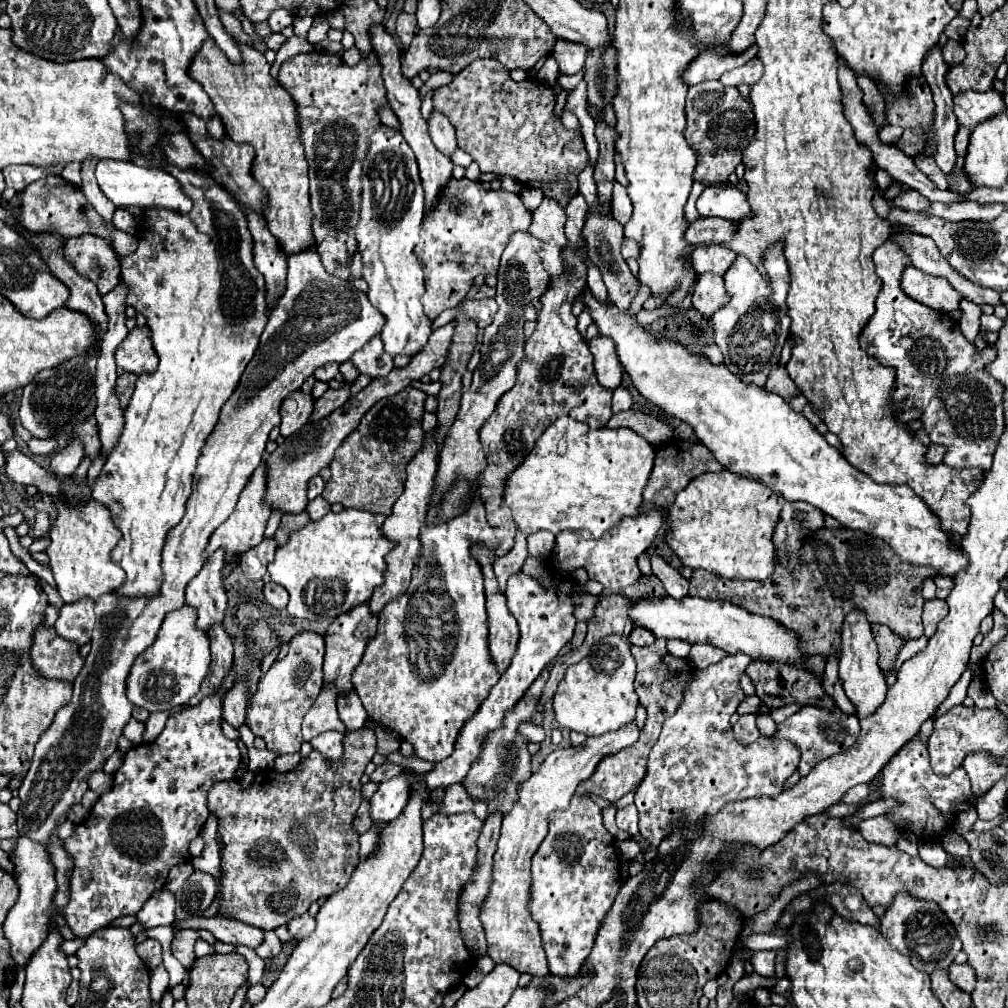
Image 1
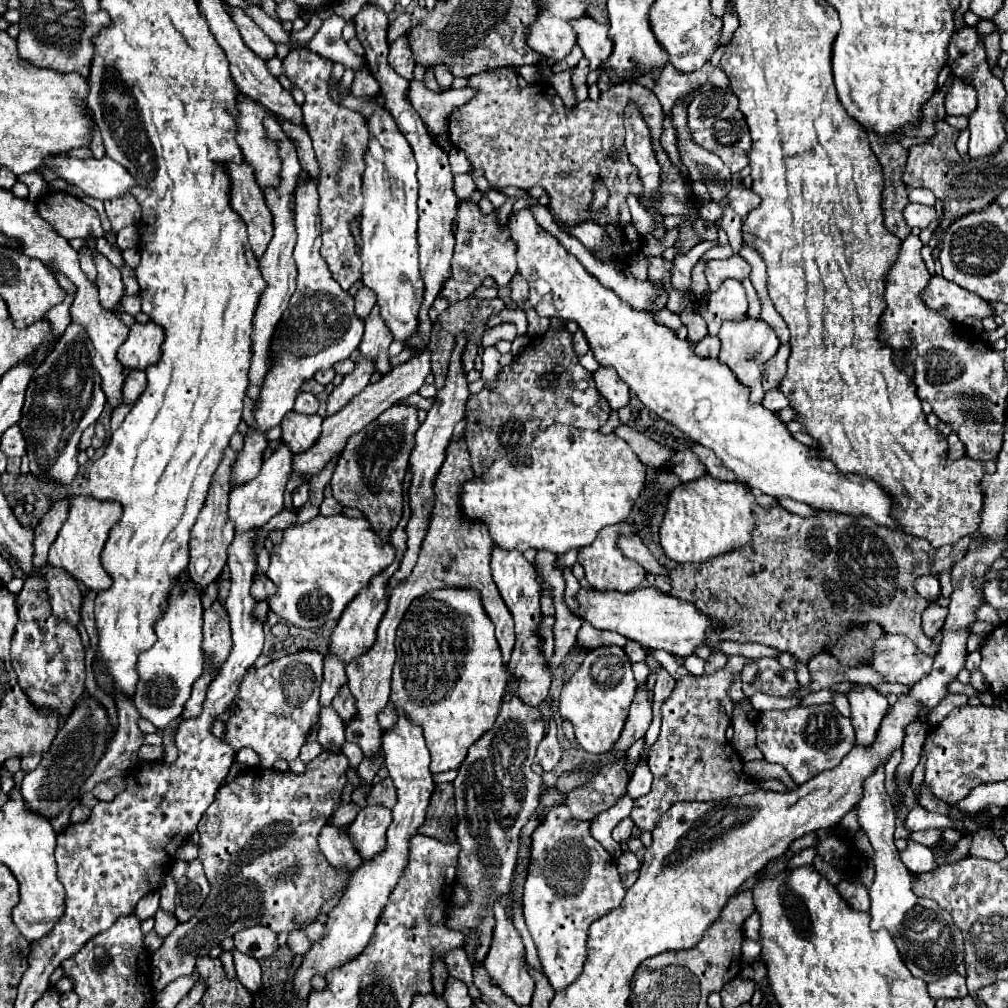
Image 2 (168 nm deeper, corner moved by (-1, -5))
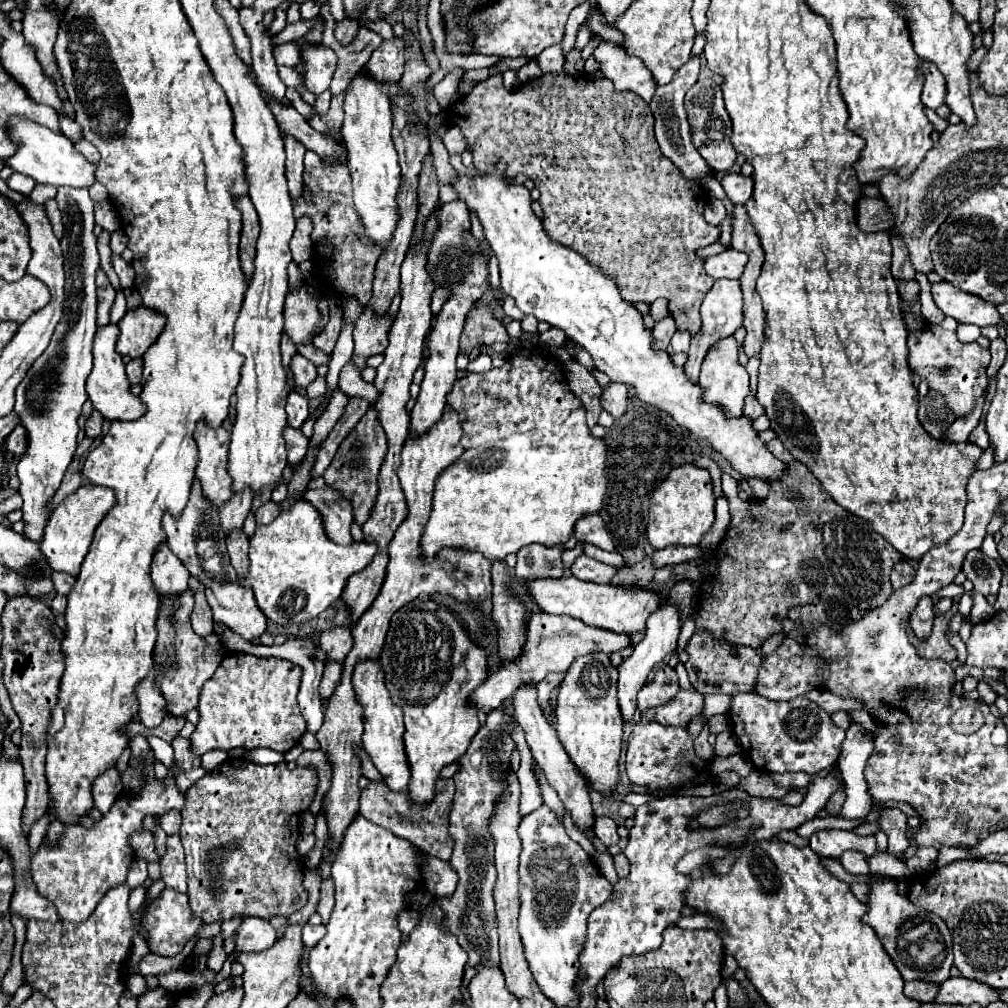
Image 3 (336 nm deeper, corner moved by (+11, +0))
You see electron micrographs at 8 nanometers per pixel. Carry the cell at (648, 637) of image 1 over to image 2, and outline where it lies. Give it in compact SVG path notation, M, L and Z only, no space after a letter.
M627 641L627 645L623 647L625 649L625 653L629 655L629 659L631 659L631 663L637 663L637 661L643 661L645 659L645 651L643 651L643 647L641 645L637 645L635 641Z

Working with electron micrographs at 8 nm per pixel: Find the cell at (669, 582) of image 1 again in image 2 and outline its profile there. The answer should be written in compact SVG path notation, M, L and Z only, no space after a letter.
M635 535L633 537L621 537L617 541L617 547L619 547L619 551L623 551L625 557L635 559L647 573L655 573L655 575L667 575L669 573L669 569L659 565L655 561L655 557L649 553L649 549L645 547L645 543L641 539L637 539Z

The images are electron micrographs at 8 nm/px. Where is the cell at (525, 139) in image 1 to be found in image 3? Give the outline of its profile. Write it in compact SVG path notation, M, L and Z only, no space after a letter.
M501 74L487 78L485 82L479 82L467 96L461 96L455 104L451 104L445 112L445 122L451 126L459 126L465 142L467 142L467 150L473 154L473 166L481 172L481 174L491 174L493 170L497 170L497 164L503 162L505 164L505 178L513 178L517 174L525 174L527 178L531 178L535 182L535 186L539 188L541 196L539 196L539 204L543 208L545 218L541 220L543 230L547 232L547 236L557 242L563 244L571 250L575 250L577 254L581 254L583 258L587 258L587 262L591 266L597 266L599 270L603 270L609 278L615 280L623 300L635 304L635 302L647 302L651 304L653 300L657 300L659 296L669 300L669 312L677 322L679 330L689 330L691 334L695 334L701 328L701 318L699 318L699 306L705 298L705 294L711 290L713 286L713 278L709 278L703 270L703 260L699 260L695 256L697 248L709 246L713 242L719 240L721 230L717 226L711 226L705 222L703 218L703 208L707 204L707 192L703 194L703 188L697 186L697 182L689 182L681 176L681 172L677 170L677 166L673 166L673 162L669 158L665 158L659 150L659 144L655 140L653 134L653 114L649 110L649 104L637 96L635 92L617 92L613 88L613 82L609 82L607 78L593 82L587 74L583 76L555 76L555 74L543 74L539 76L539 80L531 80L525 82L519 90L507 90L503 86L503 78Z

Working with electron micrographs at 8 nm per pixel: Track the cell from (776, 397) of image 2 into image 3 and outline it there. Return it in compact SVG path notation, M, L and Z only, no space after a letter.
M753 356L749 359L745 368L750 376L750 390L751 394L755 395L757 391L757 378L758 378L758 368L760 365L760 356Z

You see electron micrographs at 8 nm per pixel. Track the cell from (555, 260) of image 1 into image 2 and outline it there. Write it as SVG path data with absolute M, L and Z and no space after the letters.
M531 209L513 211L507 221L507 229L509 237L517 243L517 273L529 283L529 303L537 311L537 315L575 321L581 333L585 335L589 349L593 351L599 365L613 367L647 409L657 413L661 419L677 425L695 443L713 449L713 453L723 461L723 465L735 471L739 481L771 497L789 497L825 511L867 515L877 525L899 529L897 521L889 515L893 501L885 491L881 491L881 487L875 481L871 481L865 475L841 473L833 461L819 457L817 449L797 443L793 435L785 429L785 423L779 421L773 411L765 409L763 405L749 403L749 389L741 387L741 383L735 379L729 367L725 367L717 359L697 357L687 339L679 339L669 327L657 323L649 311L633 309L613 289L601 285L599 279L577 261L577 257L567 253L551 233L537 225Z

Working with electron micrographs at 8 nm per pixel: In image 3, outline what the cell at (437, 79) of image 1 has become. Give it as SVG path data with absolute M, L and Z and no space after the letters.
M455 68L435 86L435 98L441 104L441 108L447 108L449 104L455 102L455 94L457 94L463 72L465 72L463 68Z

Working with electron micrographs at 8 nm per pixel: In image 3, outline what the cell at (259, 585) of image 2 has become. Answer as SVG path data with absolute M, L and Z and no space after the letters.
M243 530L227 538L227 550L229 550L231 566L237 572L237 578L243 580L249 574L249 538L245 536Z

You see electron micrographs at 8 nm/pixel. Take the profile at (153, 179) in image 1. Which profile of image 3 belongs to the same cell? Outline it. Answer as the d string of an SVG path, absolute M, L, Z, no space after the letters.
M11 118L7 124L9 138L19 144L17 152L5 160L7 166L11 166L15 172L25 174L33 178L39 184L51 184L51 186L71 186L71 188L91 188L95 184L95 170L97 164L89 162L83 154L79 154L71 140L63 134L55 134L49 128L23 120L23 118Z

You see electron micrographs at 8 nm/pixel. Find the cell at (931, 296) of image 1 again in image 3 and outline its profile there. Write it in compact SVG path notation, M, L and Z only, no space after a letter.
M949 282L931 284L931 294L935 304L943 310L943 314L955 318L957 322L977 324L977 326L995 326L995 324L1005 326L993 304L969 292L957 290Z

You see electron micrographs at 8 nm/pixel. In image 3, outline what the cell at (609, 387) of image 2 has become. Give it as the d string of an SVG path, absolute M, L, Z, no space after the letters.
M609 382L601 392L601 404L603 410L613 414L615 418L621 418L621 414L627 410L627 386Z

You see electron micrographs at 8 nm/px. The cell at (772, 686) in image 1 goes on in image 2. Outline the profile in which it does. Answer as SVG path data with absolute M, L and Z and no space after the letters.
M769 657L751 659L741 671L741 679L745 697L753 697L755 693L789 697L799 687L795 673L791 669L785 669L777 659Z

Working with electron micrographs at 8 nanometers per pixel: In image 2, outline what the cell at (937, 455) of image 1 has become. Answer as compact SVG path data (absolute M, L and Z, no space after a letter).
M951 433L947 441L949 441L949 459L959 459L965 455L965 445L961 443L961 439L957 439L955 433Z

